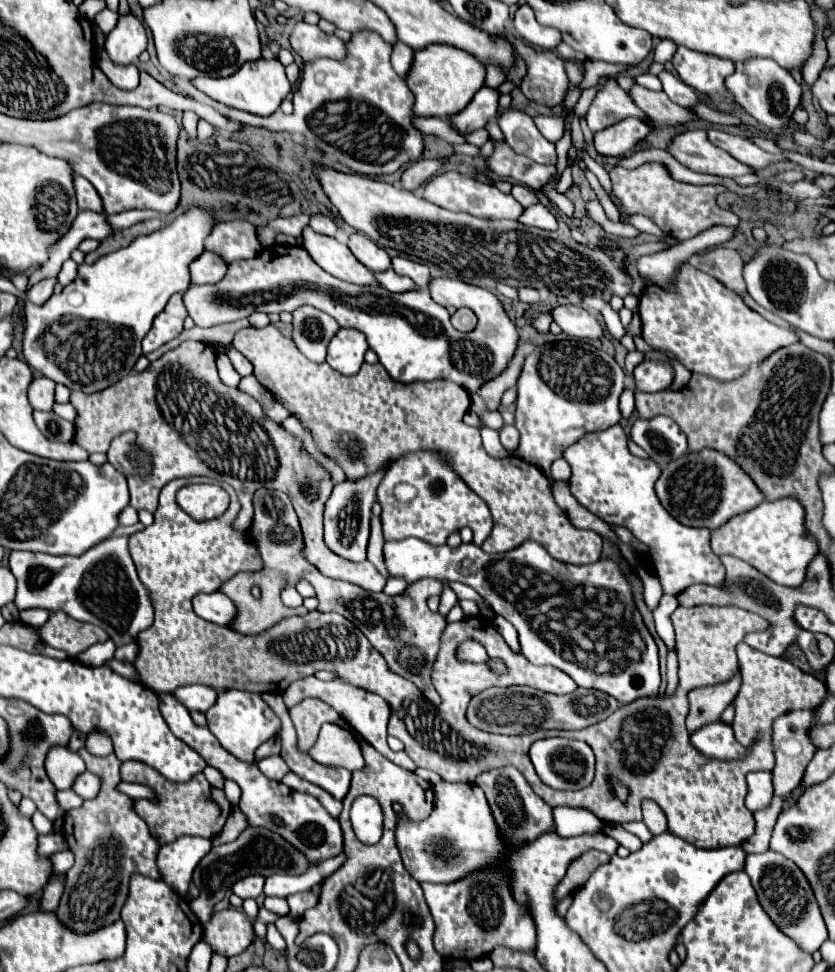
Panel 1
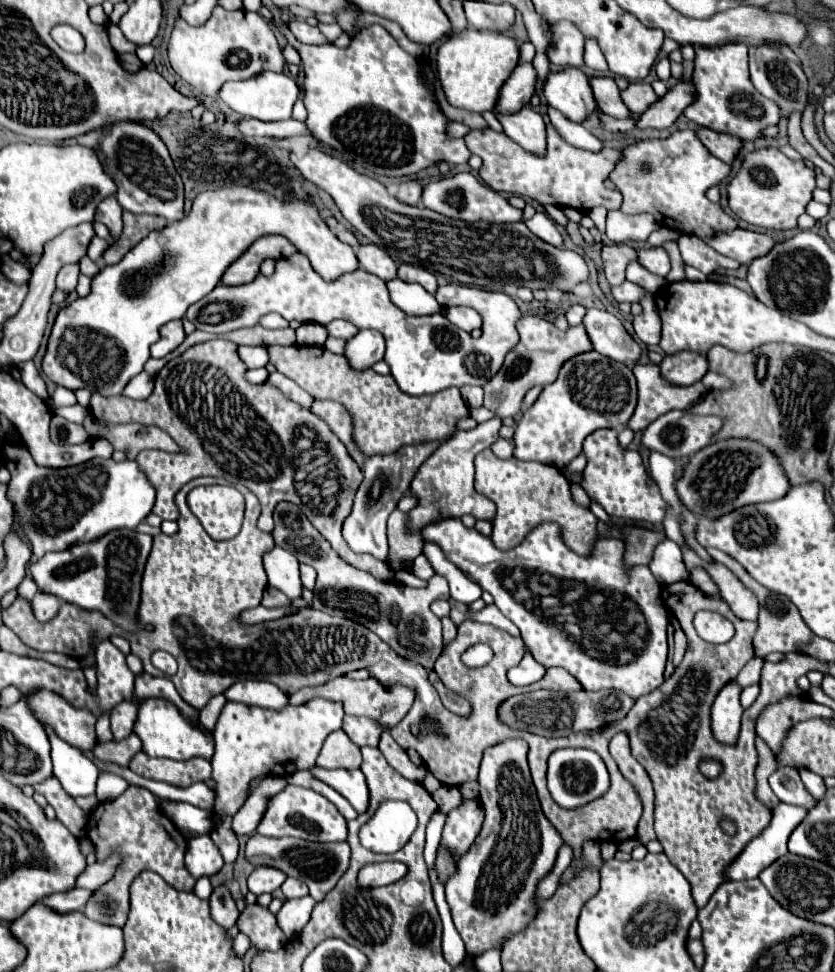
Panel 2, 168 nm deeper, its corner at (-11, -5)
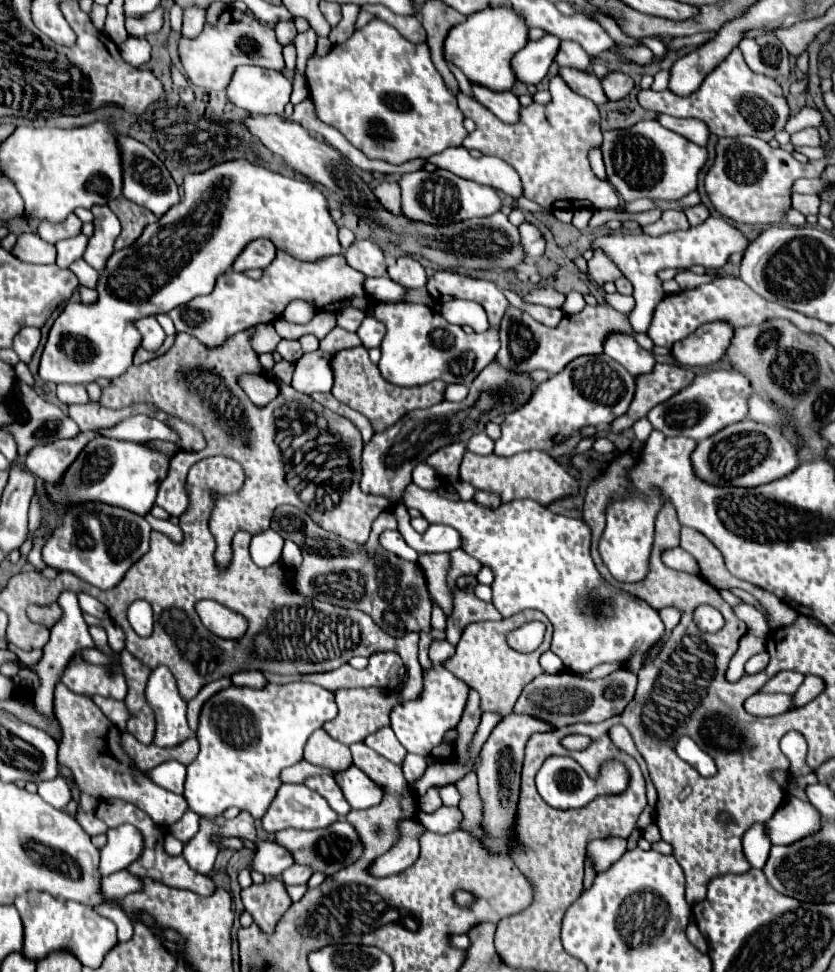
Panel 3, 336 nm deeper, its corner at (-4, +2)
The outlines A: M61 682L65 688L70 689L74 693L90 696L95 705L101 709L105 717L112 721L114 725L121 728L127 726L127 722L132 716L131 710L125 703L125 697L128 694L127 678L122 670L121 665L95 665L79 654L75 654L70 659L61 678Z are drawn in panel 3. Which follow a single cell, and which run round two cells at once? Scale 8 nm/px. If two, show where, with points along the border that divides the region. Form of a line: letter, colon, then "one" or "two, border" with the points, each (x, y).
A: two, border (90, 696), (99, 694), (124, 700)

